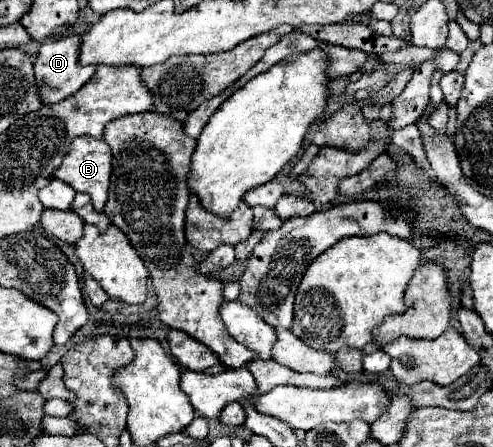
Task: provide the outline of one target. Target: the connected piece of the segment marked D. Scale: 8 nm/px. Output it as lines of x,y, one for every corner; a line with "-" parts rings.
65,36
59,40
47,40
39,46
33,68
39,86
39,98
43,104
55,104
73,96
93,76
97,66
79,64
79,44
81,44
81,36

